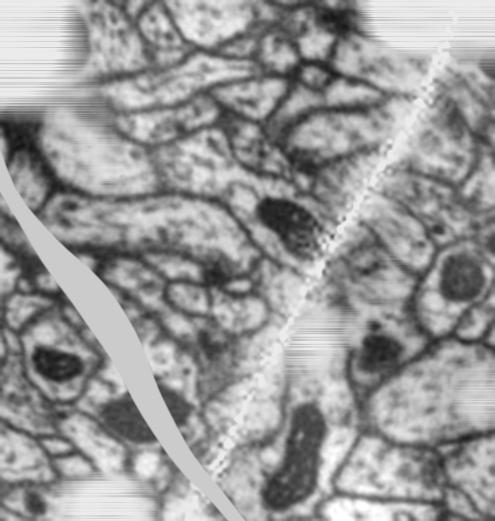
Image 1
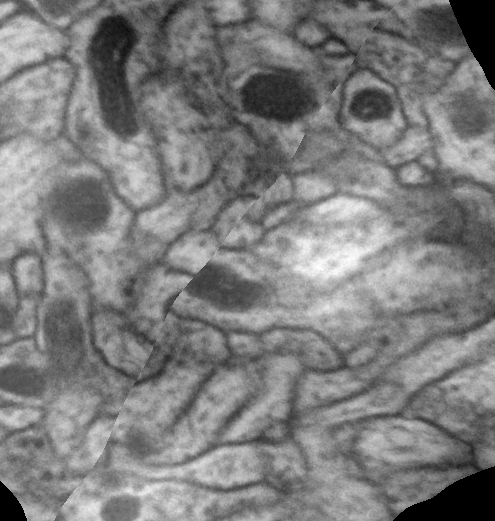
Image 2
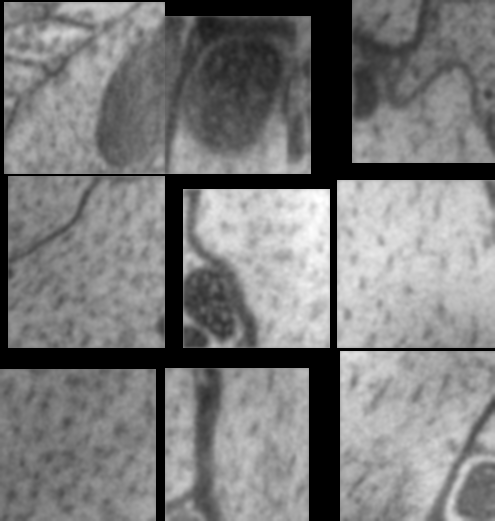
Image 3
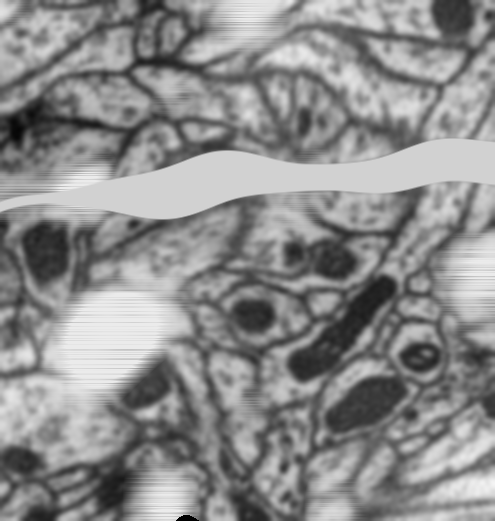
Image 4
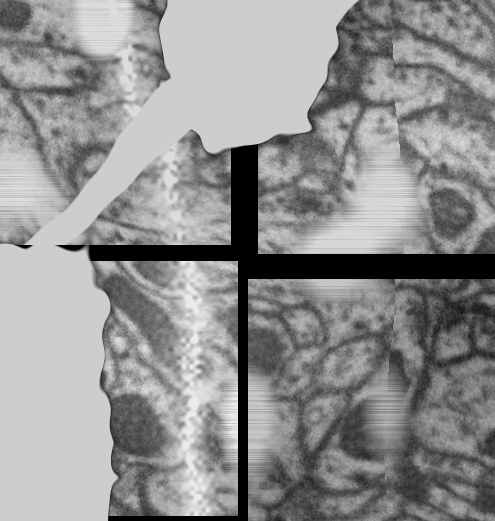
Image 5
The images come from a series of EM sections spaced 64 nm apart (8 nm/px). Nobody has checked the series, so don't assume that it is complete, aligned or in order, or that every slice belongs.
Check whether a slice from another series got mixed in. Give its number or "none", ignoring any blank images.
3

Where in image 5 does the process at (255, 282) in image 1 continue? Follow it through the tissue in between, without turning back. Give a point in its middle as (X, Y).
(306, 326)

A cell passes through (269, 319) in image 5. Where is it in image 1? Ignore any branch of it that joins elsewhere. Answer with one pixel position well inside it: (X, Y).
(237, 315)

